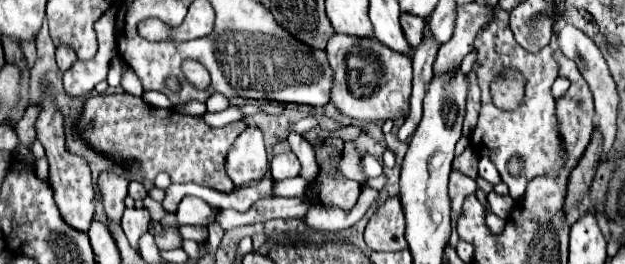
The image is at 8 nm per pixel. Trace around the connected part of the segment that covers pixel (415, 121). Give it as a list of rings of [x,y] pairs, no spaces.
[[[425,17],[425,31],[423,31],[423,41],[413,53],[413,79],[412,93],[410,97],[410,113],[401,125],[397,135],[413,135],[415,127],[419,125],[423,112],[423,97],[427,91],[427,85],[433,77],[433,61],[437,57],[441,43],[437,43],[429,31],[429,17]]]

